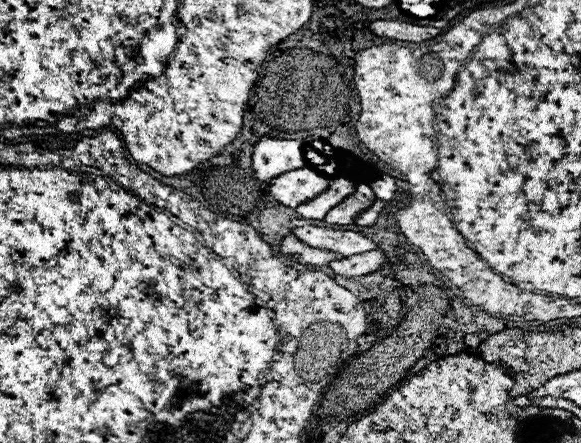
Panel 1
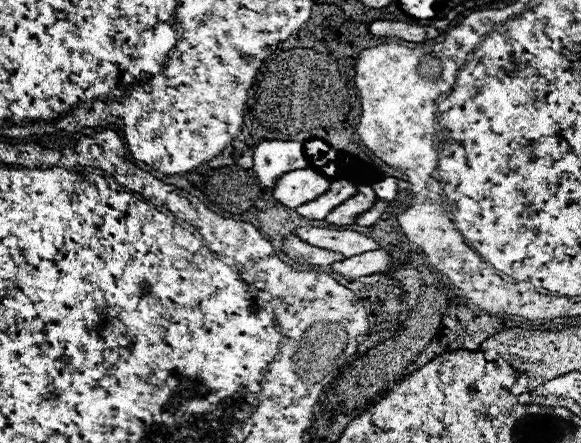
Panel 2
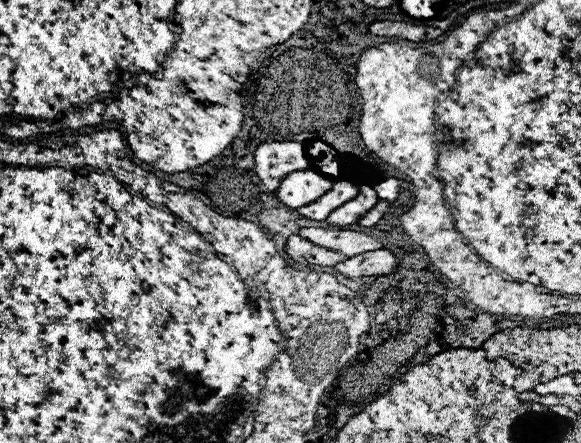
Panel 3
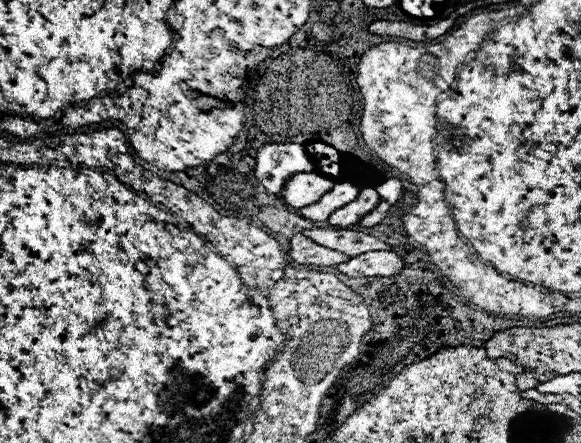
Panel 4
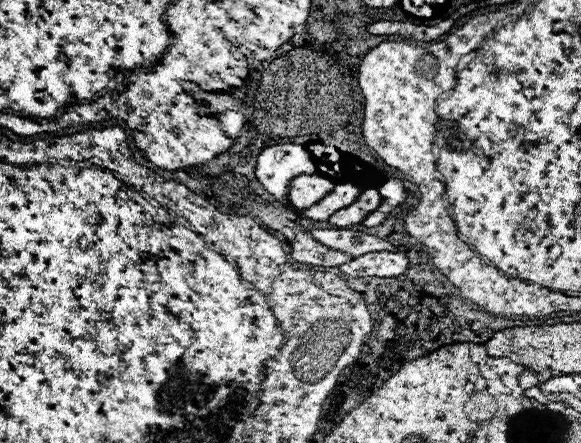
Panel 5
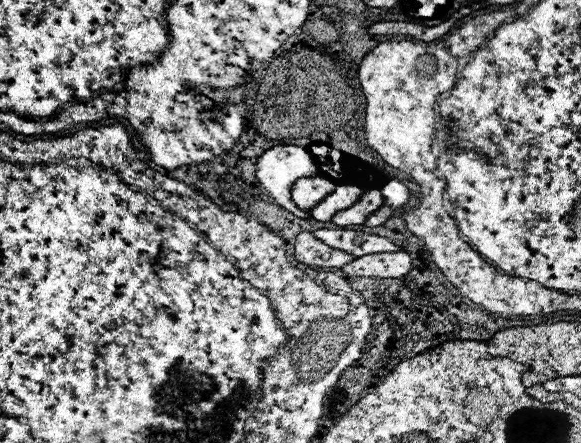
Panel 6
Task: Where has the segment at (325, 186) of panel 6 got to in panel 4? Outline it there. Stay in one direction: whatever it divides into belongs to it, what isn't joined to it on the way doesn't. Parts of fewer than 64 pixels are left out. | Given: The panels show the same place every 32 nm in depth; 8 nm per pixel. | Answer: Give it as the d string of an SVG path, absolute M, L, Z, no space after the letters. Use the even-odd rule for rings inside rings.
M298 172L290 176L280 192L280 200L290 208L304 208L306 204L318 202L334 182L316 172Z

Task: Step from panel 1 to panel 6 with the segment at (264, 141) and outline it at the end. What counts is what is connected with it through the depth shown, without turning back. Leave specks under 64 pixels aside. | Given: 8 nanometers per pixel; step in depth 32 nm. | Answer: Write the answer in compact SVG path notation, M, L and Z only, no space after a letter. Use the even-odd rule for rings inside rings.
M284 144L266 150L256 162L256 178L266 188L266 192L288 212L298 218L306 218L290 198L290 188L300 176L316 176L318 166L314 164L312 154L304 146Z

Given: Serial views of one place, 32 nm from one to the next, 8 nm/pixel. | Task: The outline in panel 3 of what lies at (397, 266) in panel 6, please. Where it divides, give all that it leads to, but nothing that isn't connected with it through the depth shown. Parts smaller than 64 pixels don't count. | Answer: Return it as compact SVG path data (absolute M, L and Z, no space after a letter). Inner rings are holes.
M374 250L374 252L364 252L358 256L352 256L344 262L334 264L334 270L344 274L346 278L362 278L362 276L386 276L394 272L396 268L396 258L388 250Z

